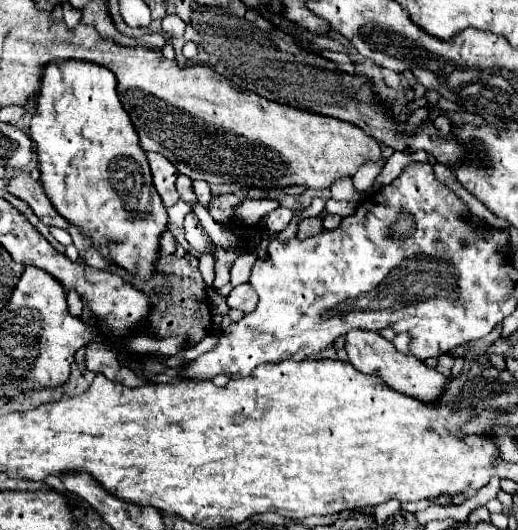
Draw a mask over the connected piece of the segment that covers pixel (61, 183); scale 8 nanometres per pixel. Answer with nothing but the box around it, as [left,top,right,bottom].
[29,62,167,278]

